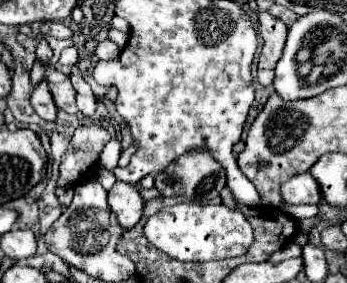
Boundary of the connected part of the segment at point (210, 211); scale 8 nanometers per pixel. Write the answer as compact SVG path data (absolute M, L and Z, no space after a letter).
M181 202L164 207L151 215L145 223L147 239L179 261L213 261L243 255L253 243L253 229L249 221L245 221L241 211L227 209L225 205L211 205Z

